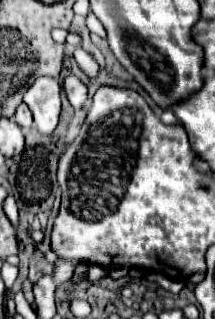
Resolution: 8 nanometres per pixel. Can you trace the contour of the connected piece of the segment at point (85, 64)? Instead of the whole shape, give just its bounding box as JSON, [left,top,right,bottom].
[73,48,99,80]

